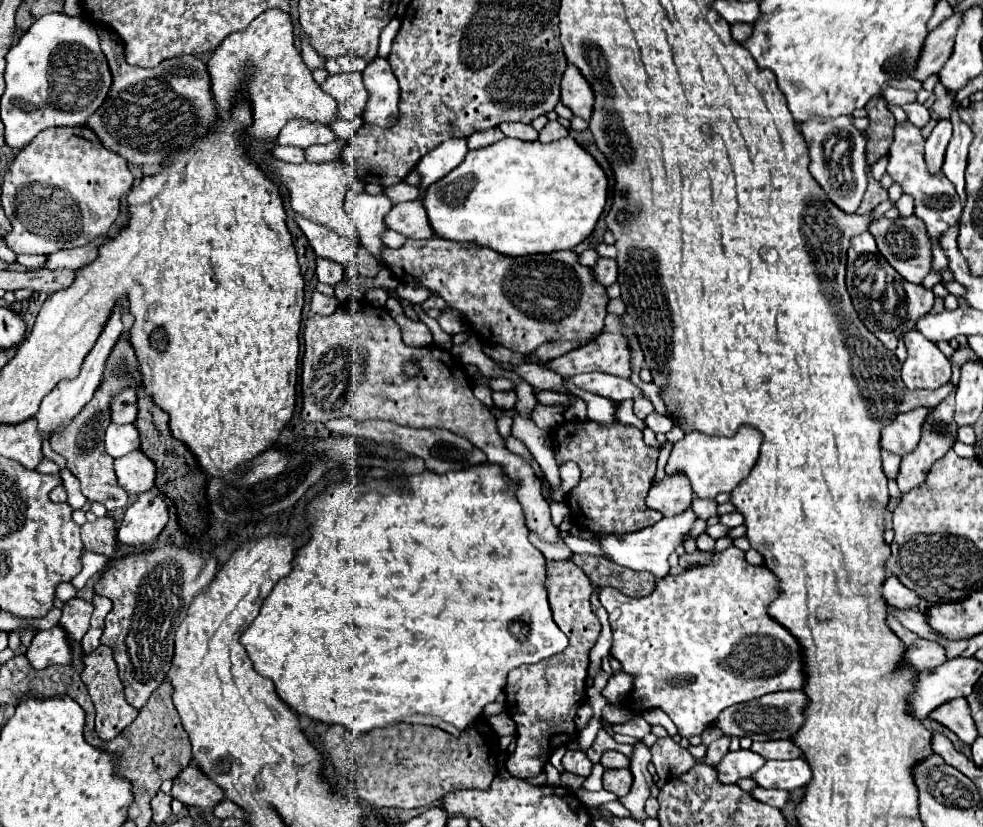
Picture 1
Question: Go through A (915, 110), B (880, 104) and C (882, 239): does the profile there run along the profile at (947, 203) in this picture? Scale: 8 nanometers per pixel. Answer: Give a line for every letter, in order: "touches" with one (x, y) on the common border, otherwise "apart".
A: touches (914, 124)
B: touches (892, 140)
C: touches (924, 225)

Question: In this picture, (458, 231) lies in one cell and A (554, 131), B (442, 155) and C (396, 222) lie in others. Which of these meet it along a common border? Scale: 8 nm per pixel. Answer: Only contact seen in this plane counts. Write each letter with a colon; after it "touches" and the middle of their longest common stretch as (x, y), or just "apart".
A: touches (551, 141)
B: touches (446, 174)
C: touches (427, 216)

